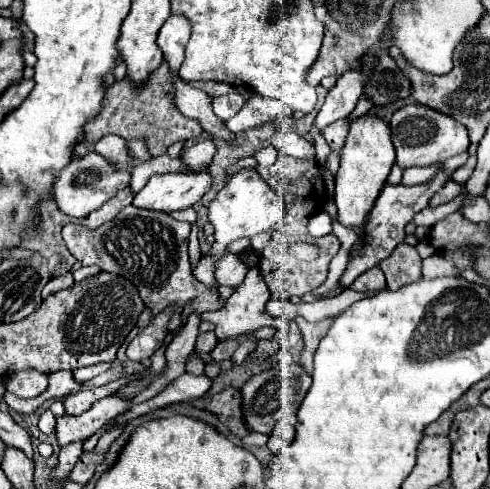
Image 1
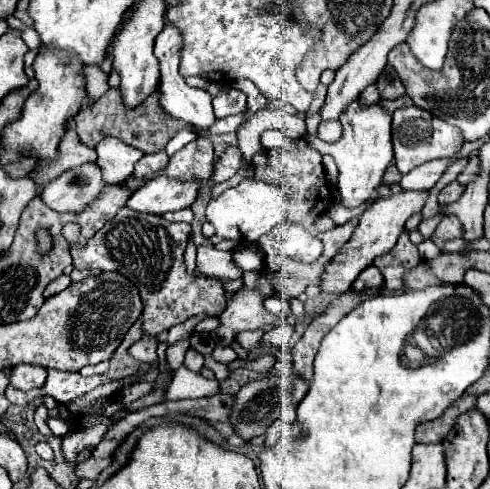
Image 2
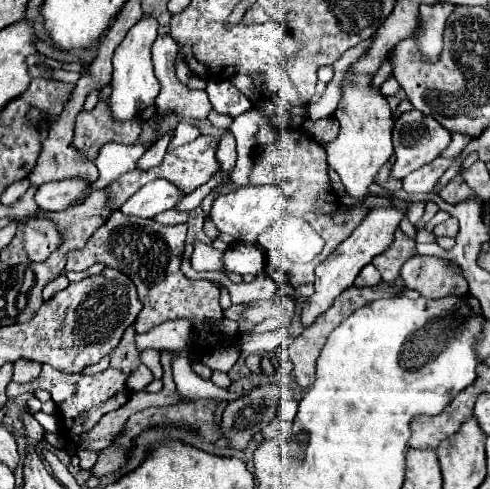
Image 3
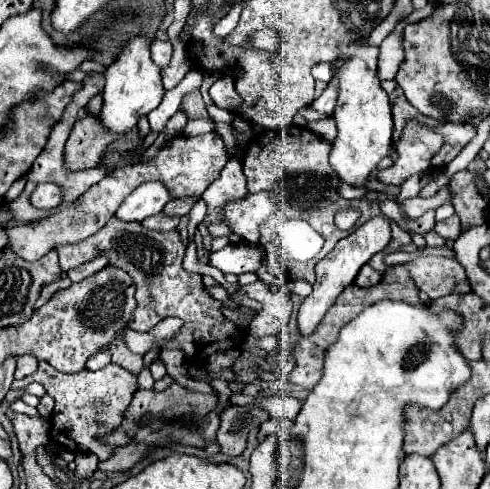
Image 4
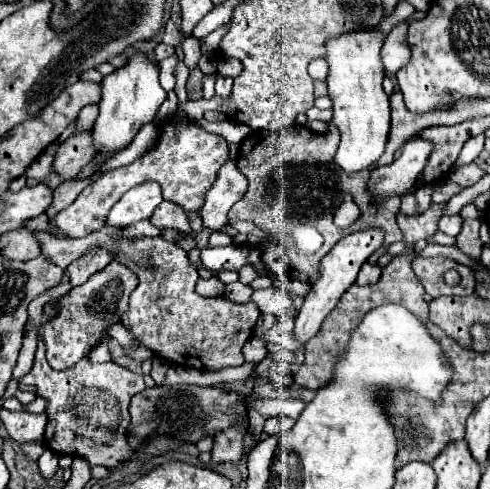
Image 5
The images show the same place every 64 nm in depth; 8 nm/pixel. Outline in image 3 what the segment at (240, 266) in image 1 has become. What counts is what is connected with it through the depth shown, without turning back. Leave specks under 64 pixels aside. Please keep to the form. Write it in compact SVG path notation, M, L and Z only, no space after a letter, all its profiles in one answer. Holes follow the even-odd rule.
M194 242L194 252L192 252L192 268L202 272L202 270L214 270L214 272L226 272L222 266L222 252L206 246L202 242Z

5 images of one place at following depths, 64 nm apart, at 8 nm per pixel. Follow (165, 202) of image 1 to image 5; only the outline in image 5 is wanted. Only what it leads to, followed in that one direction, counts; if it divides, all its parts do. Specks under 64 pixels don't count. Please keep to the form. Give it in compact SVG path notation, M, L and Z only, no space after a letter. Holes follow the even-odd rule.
M140 184L126 192L108 212L106 224L114 228L128 228L134 222L148 220L156 206L162 202L158 184Z

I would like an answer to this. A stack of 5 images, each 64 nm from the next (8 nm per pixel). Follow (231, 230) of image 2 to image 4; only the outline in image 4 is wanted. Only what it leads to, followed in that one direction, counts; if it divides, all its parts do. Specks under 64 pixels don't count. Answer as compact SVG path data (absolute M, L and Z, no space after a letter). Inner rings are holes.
M260 192L256 196L246 196L242 200L230 202L224 206L226 224L232 228L234 234L242 236L250 244L258 244L260 238L260 224L266 222L276 210L276 202L268 192Z

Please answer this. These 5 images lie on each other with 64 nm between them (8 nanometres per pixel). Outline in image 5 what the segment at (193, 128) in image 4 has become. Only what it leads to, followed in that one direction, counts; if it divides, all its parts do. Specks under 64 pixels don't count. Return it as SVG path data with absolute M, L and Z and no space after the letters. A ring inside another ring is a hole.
M204 118L194 120L196 124L200 124L200 128L204 128L206 132L214 132L220 134L228 144L240 144L252 130L244 124L236 124L232 120L222 120L222 122L208 122Z

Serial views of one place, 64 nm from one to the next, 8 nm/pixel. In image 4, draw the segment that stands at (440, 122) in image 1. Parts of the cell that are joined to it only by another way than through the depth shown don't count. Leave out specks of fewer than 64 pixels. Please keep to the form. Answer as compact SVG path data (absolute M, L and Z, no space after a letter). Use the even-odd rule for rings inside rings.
M408 122L400 142L396 144L398 158L390 168L378 170L376 178L386 186L400 186L412 174L426 172L432 156L440 150L442 136L436 128Z

